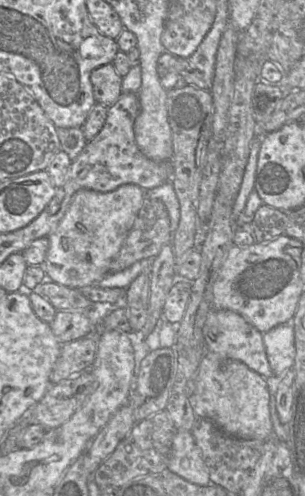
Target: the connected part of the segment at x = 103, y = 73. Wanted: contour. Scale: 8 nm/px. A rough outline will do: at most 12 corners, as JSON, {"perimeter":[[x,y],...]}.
{"perimeter":[[110,63],[90,78],[96,103],[107,108],[122,93],[123,80]]}

